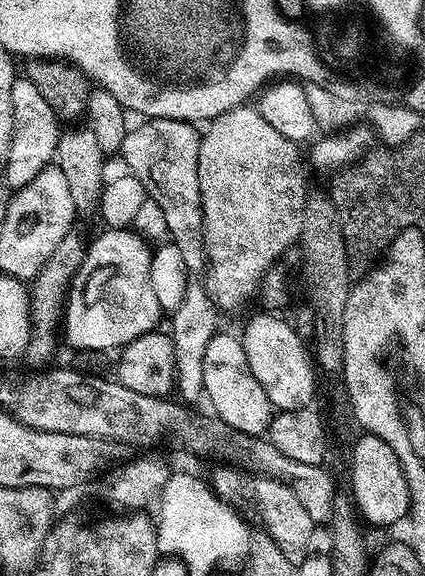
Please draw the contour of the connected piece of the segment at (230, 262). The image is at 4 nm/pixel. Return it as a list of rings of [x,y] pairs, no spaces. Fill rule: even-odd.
[[[240,106],[221,114],[216,120],[210,121],[206,125],[207,133],[202,133],[199,141],[199,153],[197,154],[197,182],[201,186],[201,202],[203,203],[203,251],[207,253],[208,269],[205,273],[208,289],[212,300],[215,301],[216,309],[224,313],[235,312],[238,308],[243,308],[251,299],[256,299],[261,285],[266,281],[267,273],[280,263],[279,255],[290,246],[291,243],[298,241],[303,235],[303,213],[307,210],[307,172],[303,169],[305,160],[299,157],[300,145],[296,141],[285,138],[285,134],[273,130],[265,118],[261,118],[258,107]]]

